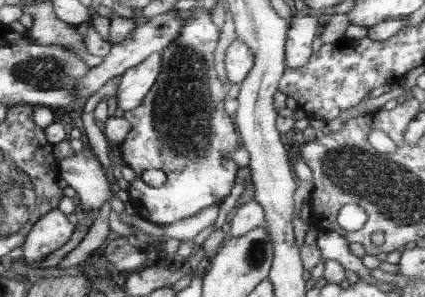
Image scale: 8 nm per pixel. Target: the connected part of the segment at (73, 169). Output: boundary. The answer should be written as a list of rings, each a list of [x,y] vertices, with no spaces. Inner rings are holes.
[[[88,142],[83,148],[82,152],[61,159],[61,177],[79,194],[83,211],[99,211],[111,197],[109,180]]]

